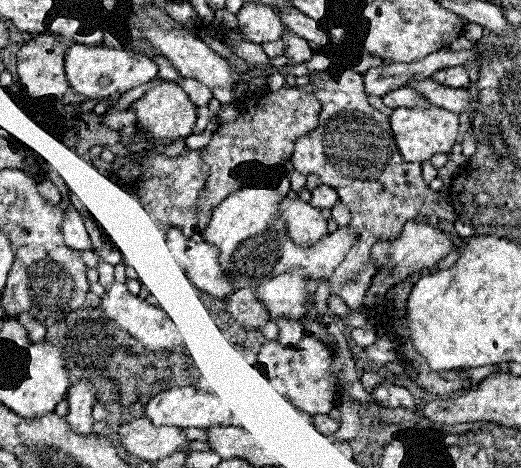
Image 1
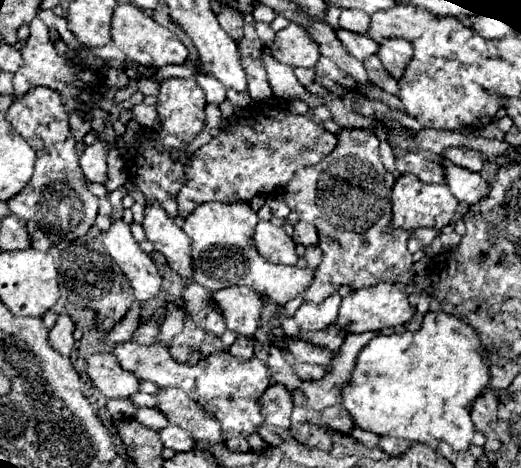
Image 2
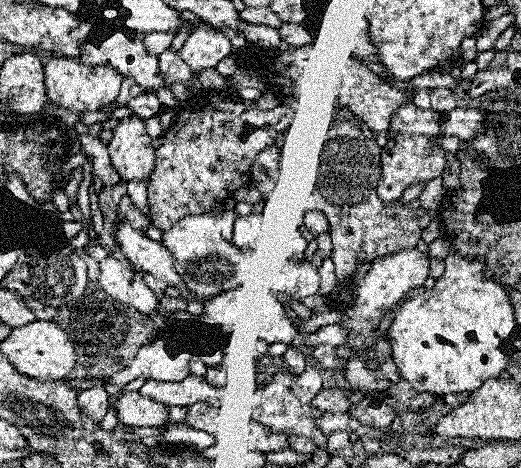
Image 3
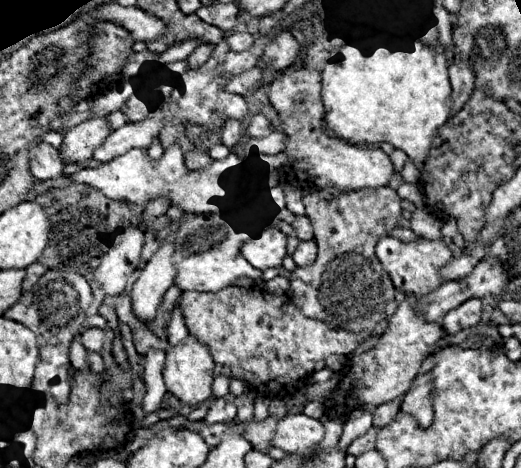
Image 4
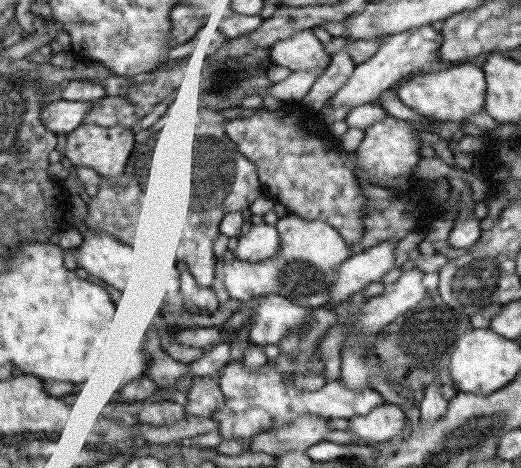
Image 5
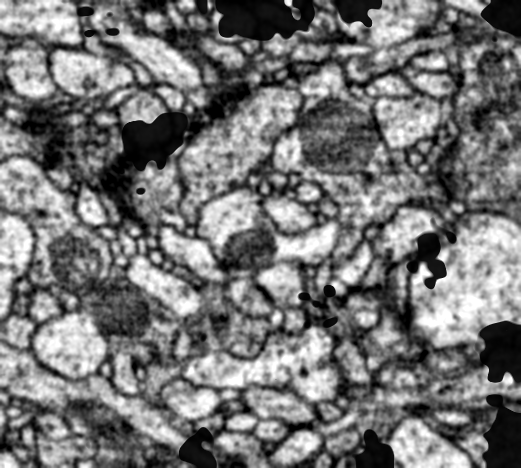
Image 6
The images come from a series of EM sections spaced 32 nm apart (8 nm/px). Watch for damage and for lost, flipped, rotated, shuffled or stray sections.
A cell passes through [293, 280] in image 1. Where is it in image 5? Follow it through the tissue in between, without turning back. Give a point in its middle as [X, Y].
[275, 316]

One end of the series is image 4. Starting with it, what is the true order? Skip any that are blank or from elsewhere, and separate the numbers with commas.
4, 3, 5, 2, 6, 1

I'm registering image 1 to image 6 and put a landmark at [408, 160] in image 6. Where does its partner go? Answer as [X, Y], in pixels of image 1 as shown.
[421, 174]

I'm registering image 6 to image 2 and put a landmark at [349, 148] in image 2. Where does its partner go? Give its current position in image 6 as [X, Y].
[317, 97]

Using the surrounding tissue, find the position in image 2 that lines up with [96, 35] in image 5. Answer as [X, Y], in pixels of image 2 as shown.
[474, 99]

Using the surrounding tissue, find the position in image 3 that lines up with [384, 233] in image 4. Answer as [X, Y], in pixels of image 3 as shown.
[392, 205]

